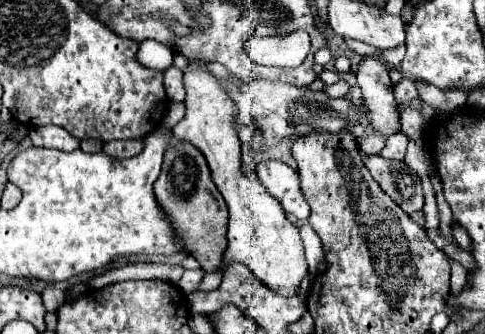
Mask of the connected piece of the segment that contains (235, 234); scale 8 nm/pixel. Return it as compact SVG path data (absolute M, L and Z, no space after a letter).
M201 61L189 63L183 81L187 89L187 113L185 119L173 127L173 135L179 141L191 143L205 155L213 173L213 181L229 207L229 247L223 253L221 269L205 273L199 289L217 289L227 265L243 263L253 269L253 273L273 291L289 297L295 295L301 279L307 273L303 243L297 229L285 219L285 211L279 207L279 201L271 197L271 193L261 183L247 179L241 173L241 141L237 137L235 123L231 123L231 111L235 111L235 107L231 107L231 99L219 91L219 83L215 83L215 77L203 69Z

